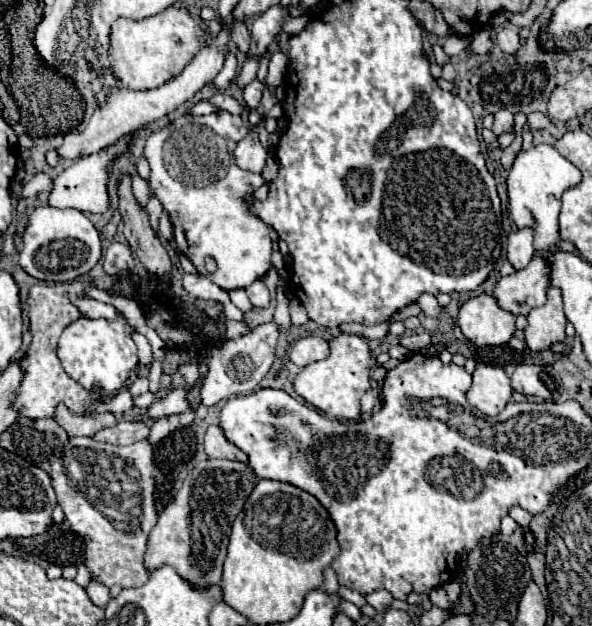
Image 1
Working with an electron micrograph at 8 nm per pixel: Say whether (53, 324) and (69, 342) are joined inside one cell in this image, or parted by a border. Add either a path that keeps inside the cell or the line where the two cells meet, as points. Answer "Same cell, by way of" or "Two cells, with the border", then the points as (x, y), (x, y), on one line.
Two cells, with the border (83, 317), (74, 320), (64, 328), (57, 345), (57, 355), (66, 374), (73, 381), (76, 381), (77, 385), (82, 386), (84, 390), (90, 393)

